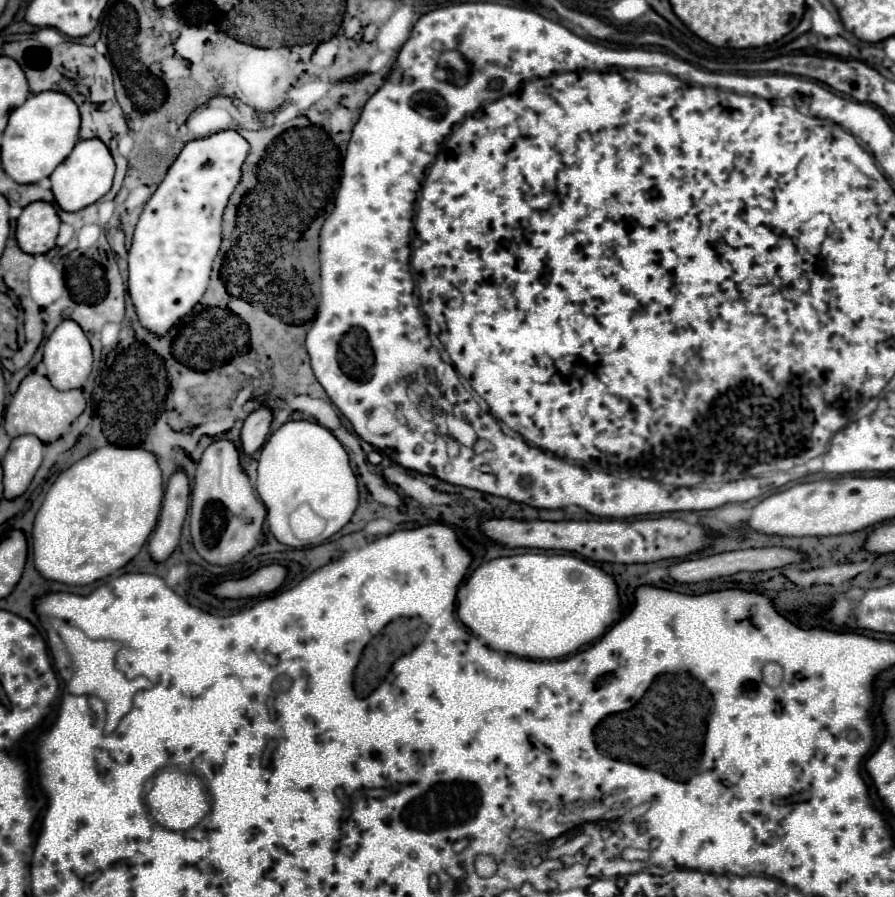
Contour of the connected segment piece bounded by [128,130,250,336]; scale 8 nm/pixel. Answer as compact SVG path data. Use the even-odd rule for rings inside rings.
M232 130L212 134L208 138L188 142L180 156L170 166L166 178L160 182L158 190L146 202L140 220L134 230L132 246L128 252L128 294L134 302L138 322L156 336L166 336L168 330L200 302L206 292L212 262L220 250L222 242L222 214L228 204L230 194L242 176L242 164L246 160L250 146L248 142Z

